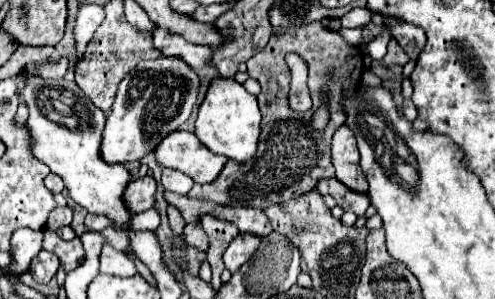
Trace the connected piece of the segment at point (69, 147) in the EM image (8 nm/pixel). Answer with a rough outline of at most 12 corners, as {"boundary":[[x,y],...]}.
{"boundary":[[29,76],[33,156],[125,230],[129,172],[99,158],[105,114],[75,82]]}

